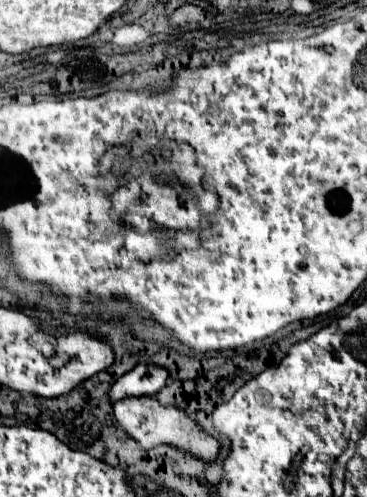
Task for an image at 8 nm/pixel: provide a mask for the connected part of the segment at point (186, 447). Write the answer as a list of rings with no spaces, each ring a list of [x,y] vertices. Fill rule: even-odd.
[[[155,395],[142,396],[142,398],[130,396],[130,398],[118,400],[114,404],[114,416],[120,422],[120,426],[145,449],[168,444],[180,452],[192,454],[194,458],[198,458],[200,462],[206,462],[206,464],[210,464],[218,458],[220,440],[210,436],[194,418],[188,416],[188,412],[182,406],[162,405]]]

